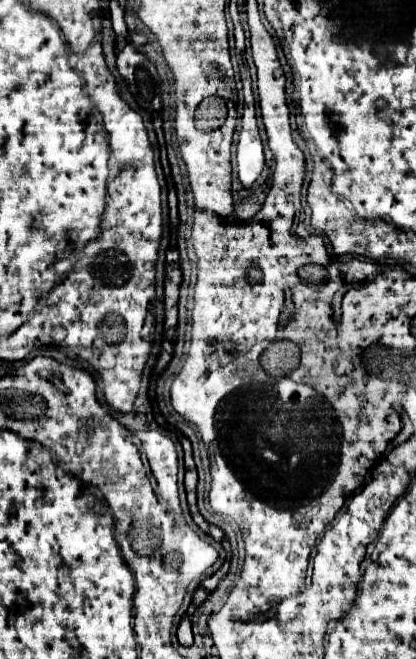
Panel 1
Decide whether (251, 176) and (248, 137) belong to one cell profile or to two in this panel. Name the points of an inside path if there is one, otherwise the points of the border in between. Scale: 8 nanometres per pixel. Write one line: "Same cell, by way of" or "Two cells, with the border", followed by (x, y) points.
Same cell, by way of (249, 157)

